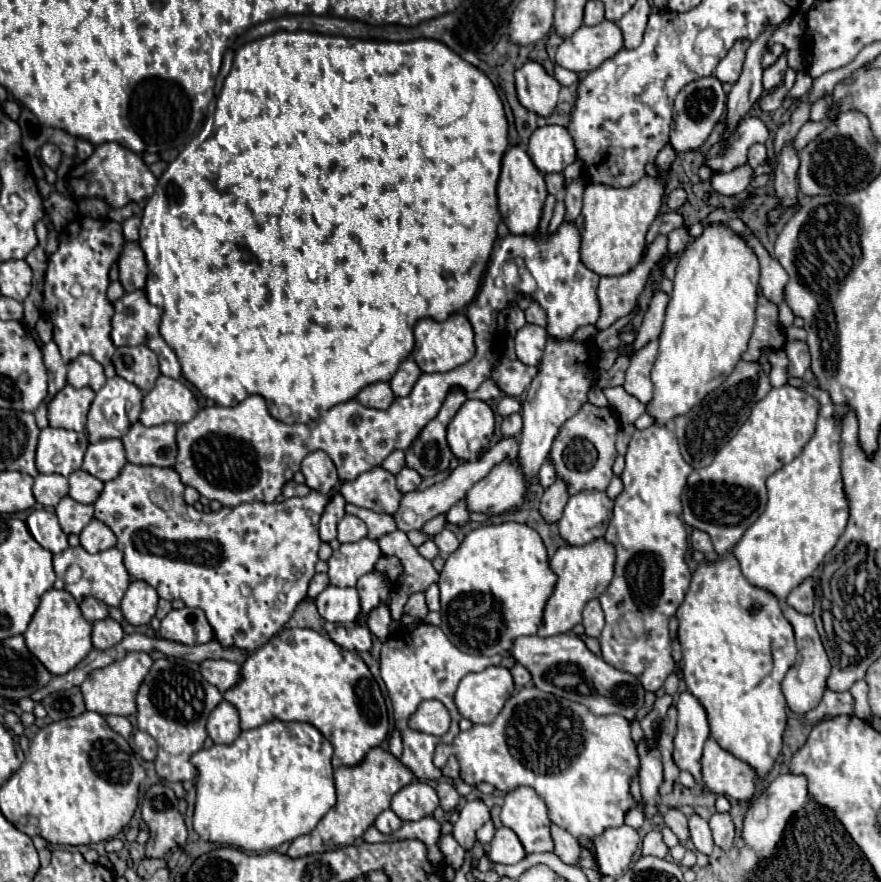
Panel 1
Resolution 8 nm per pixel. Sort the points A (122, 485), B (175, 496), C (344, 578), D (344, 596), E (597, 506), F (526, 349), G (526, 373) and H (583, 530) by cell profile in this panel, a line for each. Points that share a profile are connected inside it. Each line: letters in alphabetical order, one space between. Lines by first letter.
A B
C
D
E H
F
G

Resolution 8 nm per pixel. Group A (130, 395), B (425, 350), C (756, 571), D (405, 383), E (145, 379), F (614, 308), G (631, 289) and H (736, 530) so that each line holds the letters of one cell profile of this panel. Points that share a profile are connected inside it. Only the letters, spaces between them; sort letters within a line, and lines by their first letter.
A
B
C
D
E
F G
H

